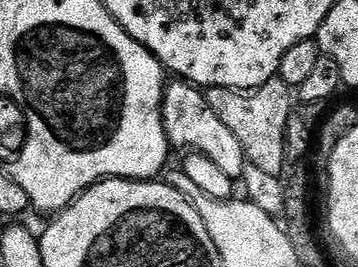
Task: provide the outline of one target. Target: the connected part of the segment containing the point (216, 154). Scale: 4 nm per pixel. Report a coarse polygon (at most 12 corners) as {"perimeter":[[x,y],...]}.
{"perimeter":[[188,81],[166,86],[174,148],[206,155],[234,181],[247,164],[235,133]]}

